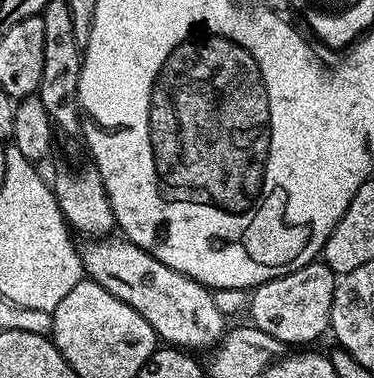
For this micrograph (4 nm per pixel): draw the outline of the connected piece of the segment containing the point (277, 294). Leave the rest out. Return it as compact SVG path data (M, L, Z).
M312 262L296 266L269 282L257 285L249 296L250 323L257 330L281 341L286 346L307 344L328 331L331 302L337 276L326 264Z

